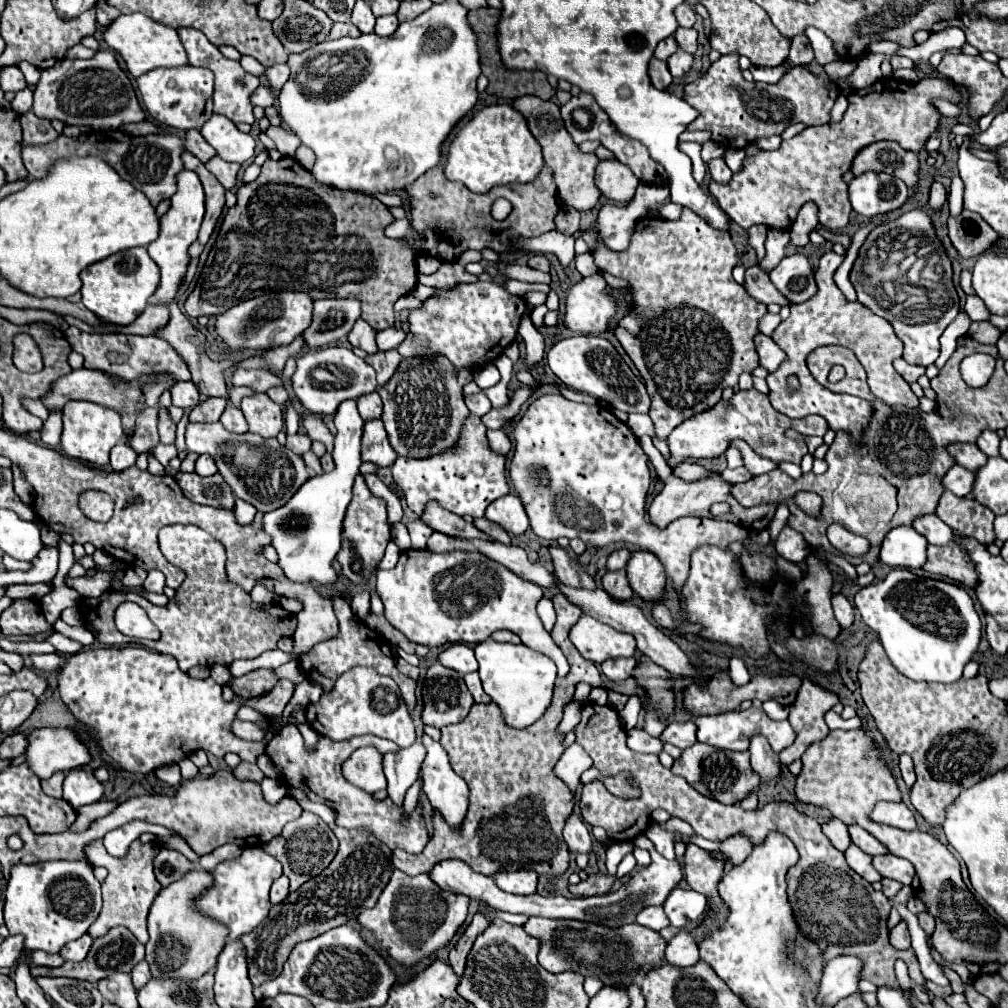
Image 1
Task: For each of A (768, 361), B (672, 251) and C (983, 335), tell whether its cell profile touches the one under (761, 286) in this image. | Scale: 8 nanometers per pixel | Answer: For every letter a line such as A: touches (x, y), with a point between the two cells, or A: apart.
A: apart
B: touches (752, 297)
C: apart

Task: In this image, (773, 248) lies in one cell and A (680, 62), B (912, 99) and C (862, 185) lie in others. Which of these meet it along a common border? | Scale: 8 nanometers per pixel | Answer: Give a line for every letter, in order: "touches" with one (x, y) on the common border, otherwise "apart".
A: apart
B: touches (777, 229)
C: apart

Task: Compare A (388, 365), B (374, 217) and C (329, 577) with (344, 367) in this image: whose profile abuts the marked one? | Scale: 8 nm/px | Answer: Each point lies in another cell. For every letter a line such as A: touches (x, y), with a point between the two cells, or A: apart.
A: touches (374, 372)
B: apart
C: touches (342, 402)

